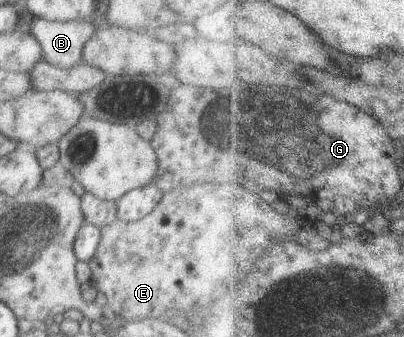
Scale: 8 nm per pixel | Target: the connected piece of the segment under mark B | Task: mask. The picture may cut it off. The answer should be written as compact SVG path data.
M35 18L29 33L41 46L42 60L70 69L81 60L83 46L94 34L94 28L90 20L54 22Z

